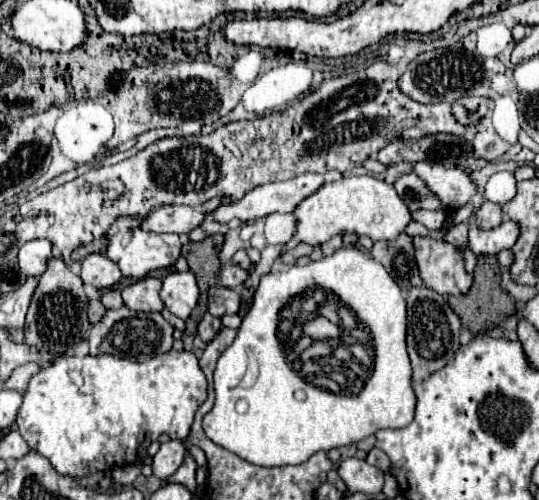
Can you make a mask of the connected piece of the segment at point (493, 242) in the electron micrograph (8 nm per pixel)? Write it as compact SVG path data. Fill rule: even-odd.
M507 219L495 229L479 229L471 227L469 229L469 247L473 249L475 255L497 255L503 249L511 249L521 235L519 223Z

